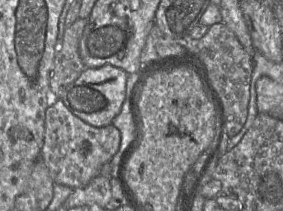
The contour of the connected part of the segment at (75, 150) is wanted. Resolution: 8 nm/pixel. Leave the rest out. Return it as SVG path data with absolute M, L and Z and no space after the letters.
M58 99L46 109L44 141L40 157L46 164L54 183L69 186L72 189L83 188L100 174L100 170L105 164L111 161L119 149L120 141L120 131L113 124L103 127L91 126L73 115L62 100Z

